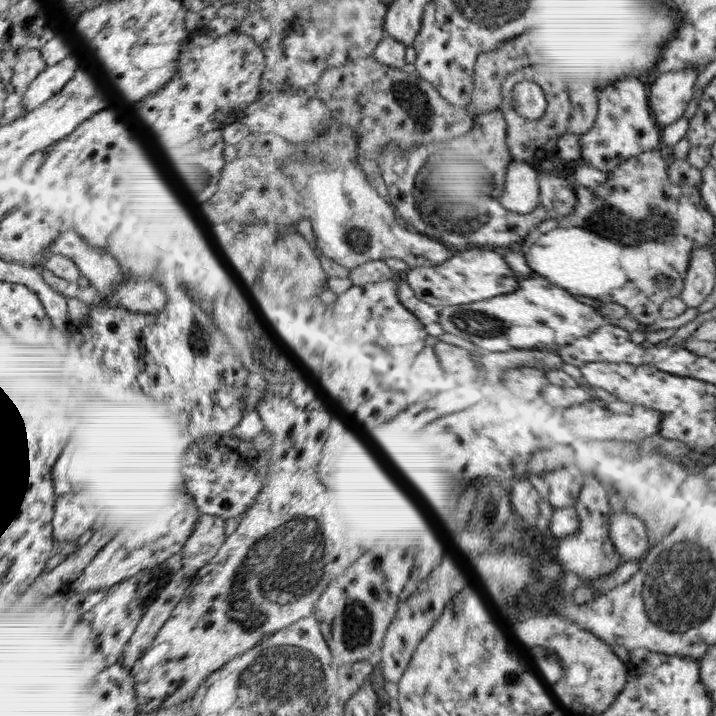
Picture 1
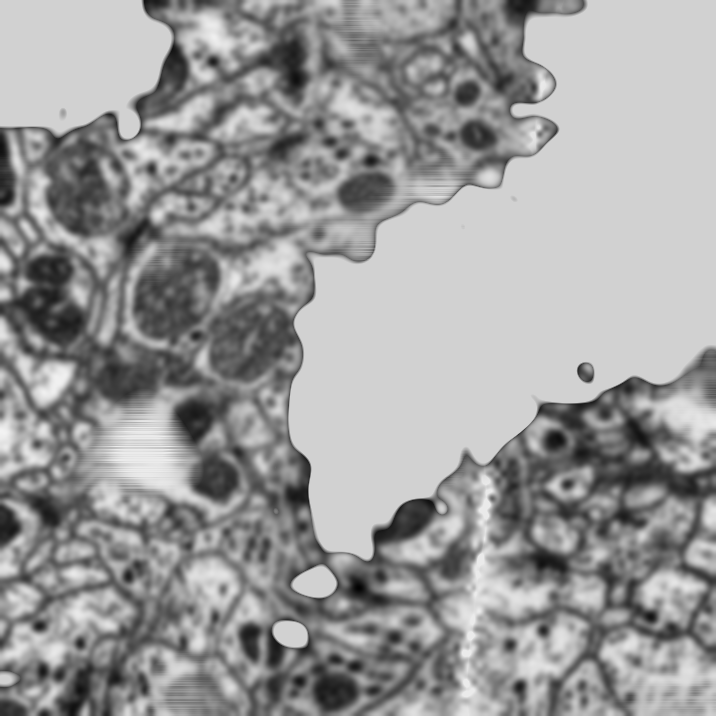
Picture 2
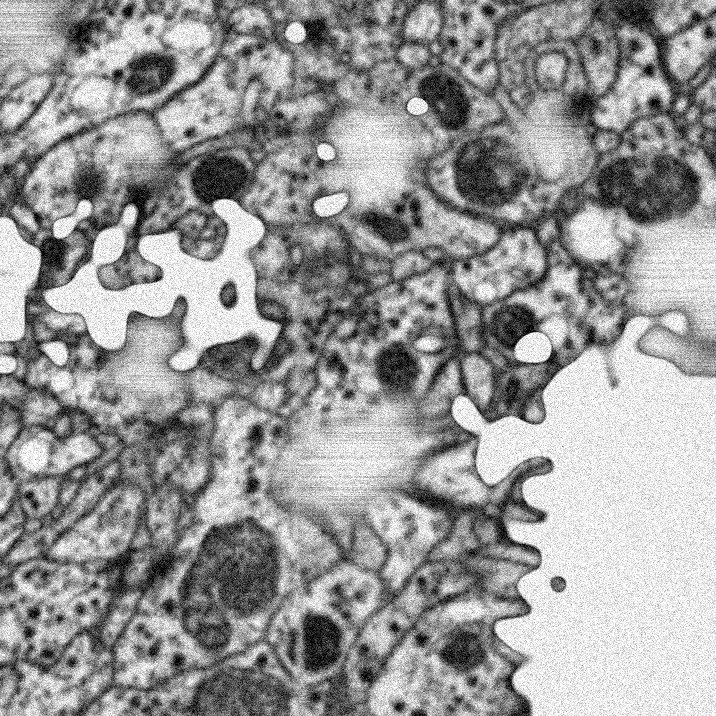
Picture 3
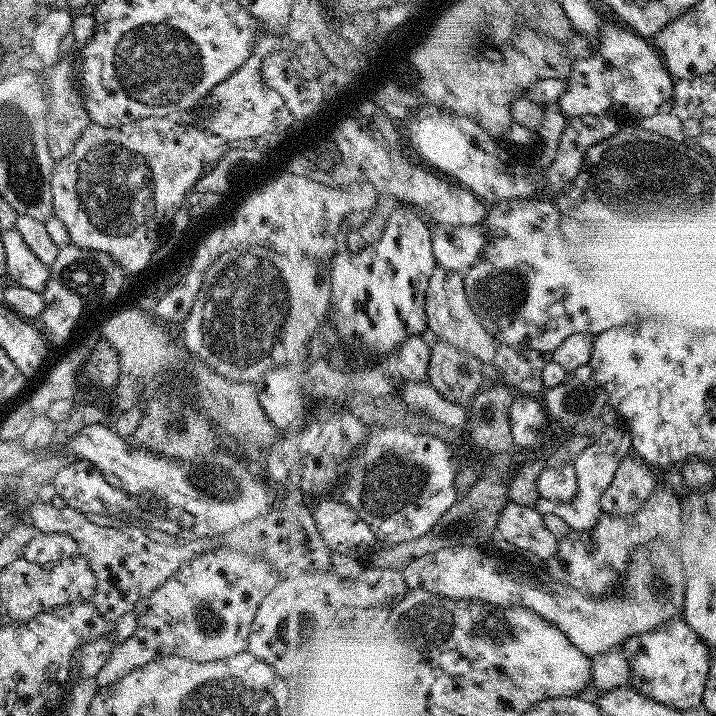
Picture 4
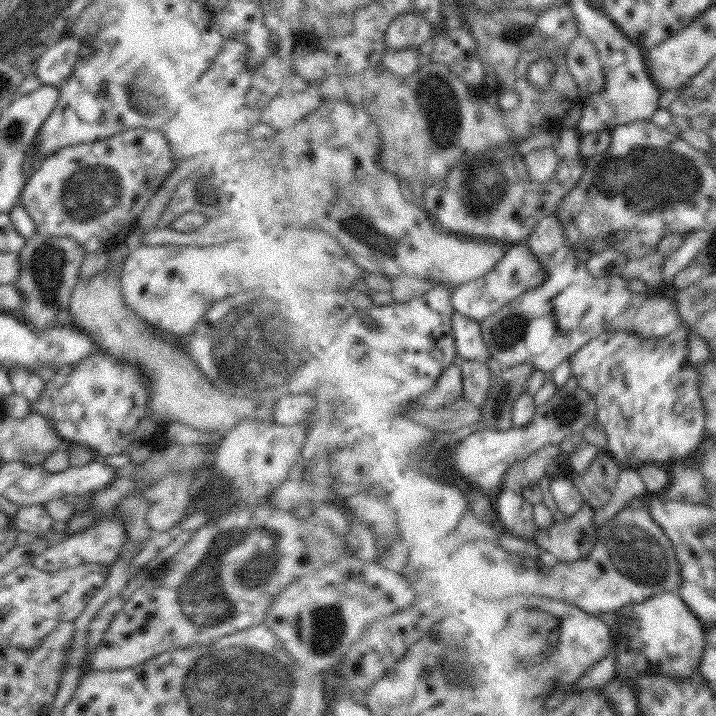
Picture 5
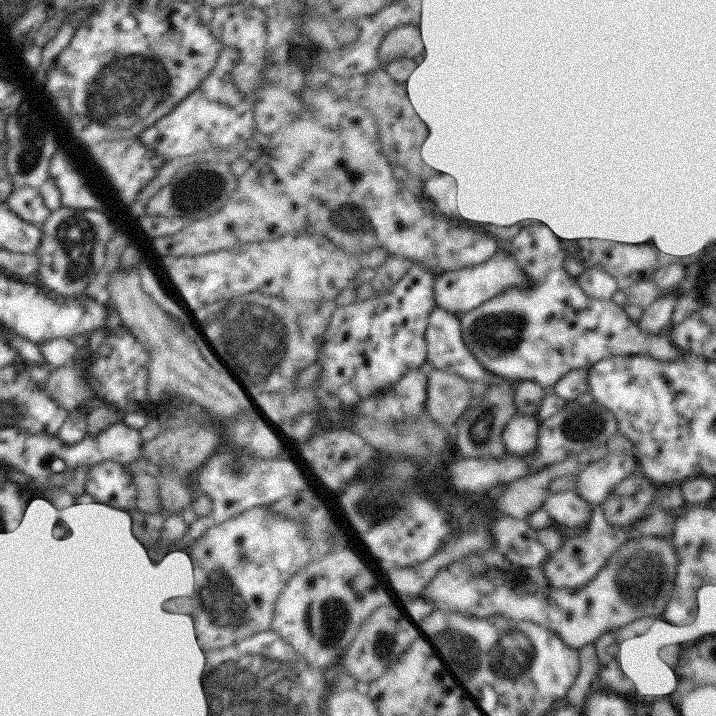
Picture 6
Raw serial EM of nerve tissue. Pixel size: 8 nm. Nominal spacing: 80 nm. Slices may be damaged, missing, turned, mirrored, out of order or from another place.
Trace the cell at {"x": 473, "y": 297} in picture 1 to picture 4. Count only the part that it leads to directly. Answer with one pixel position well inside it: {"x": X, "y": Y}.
{"x": 457, "y": 249}

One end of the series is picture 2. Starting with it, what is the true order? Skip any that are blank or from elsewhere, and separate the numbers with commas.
2, 4, 6, 5, 3, 1

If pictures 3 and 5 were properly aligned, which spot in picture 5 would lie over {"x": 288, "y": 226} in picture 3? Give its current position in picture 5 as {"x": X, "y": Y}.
{"x": 280, "y": 223}

